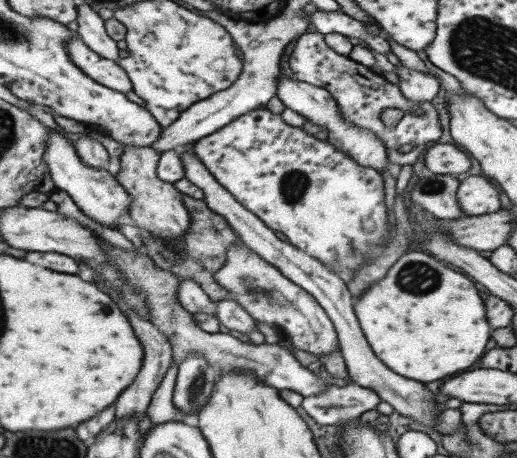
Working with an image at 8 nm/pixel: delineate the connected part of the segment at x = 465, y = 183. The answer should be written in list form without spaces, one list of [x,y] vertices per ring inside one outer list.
[[[484,175],[467,176],[456,189],[456,202],[468,216],[477,216],[500,208],[500,191]]]

